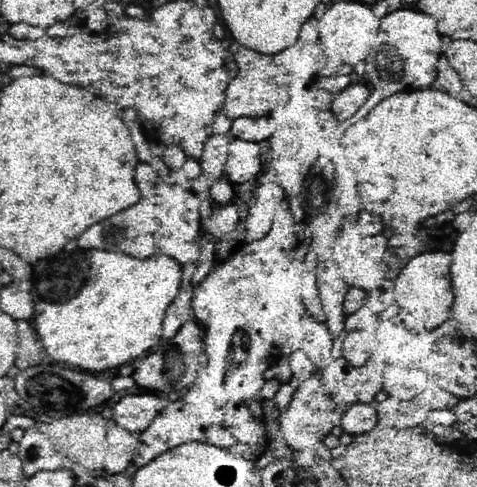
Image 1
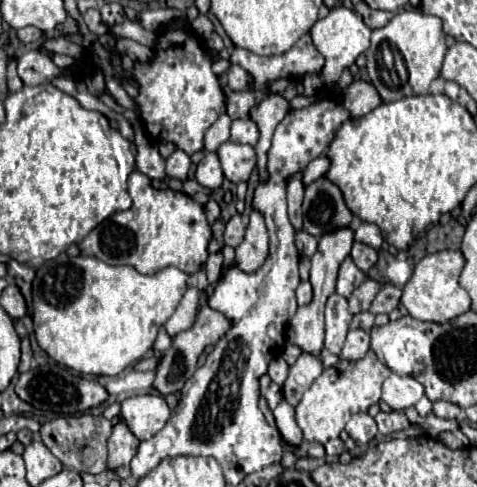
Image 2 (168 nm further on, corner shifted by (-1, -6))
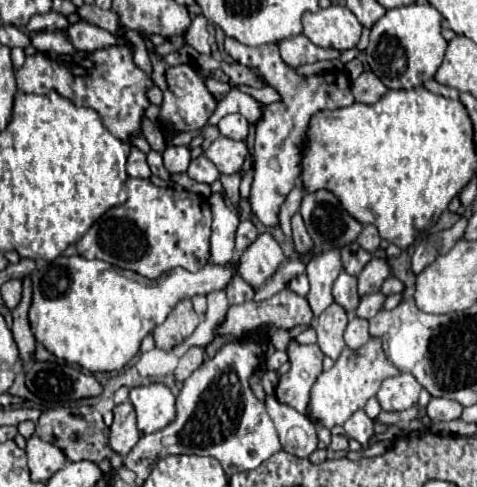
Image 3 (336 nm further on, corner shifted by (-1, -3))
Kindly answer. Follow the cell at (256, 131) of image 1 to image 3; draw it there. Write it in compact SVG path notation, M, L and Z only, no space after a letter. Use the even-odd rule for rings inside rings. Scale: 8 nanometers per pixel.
M241 113L225 115L217 127L219 127L221 135L235 139L235 141L245 141L249 135L249 123L245 121L245 117L241 117Z

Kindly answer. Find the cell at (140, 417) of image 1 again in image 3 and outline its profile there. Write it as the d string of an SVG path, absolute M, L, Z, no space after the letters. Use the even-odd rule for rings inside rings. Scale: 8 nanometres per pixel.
M161 383L131 389L129 401L137 411L137 427L145 435L163 429L175 419L175 397Z

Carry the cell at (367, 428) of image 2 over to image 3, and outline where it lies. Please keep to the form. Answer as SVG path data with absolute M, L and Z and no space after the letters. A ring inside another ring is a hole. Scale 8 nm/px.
M363 409L357 411L357 413L353 413L353 417L349 417L349 421L345 421L343 427L345 427L345 435L353 437L361 445L367 445L369 439L375 435L375 431L373 431L373 419L369 419Z

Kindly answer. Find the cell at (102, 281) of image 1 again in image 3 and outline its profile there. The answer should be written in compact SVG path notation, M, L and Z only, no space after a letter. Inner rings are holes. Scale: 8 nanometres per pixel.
M61 255L51 263L39 261L37 269L31 273L31 331L35 339L59 359L75 363L91 373L121 371L139 353L143 337L161 325L181 299L225 289L231 275L233 269L227 265L207 263L197 273L177 267L149 281L129 269L117 269L107 261L85 259L81 255Z

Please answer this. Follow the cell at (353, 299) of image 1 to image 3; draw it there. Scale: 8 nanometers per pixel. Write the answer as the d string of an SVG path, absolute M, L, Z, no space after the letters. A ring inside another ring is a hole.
M373 257L365 269L359 273L359 297L363 295L369 295L369 293L377 293L383 285L383 281L391 275L387 263L383 259L377 259Z

